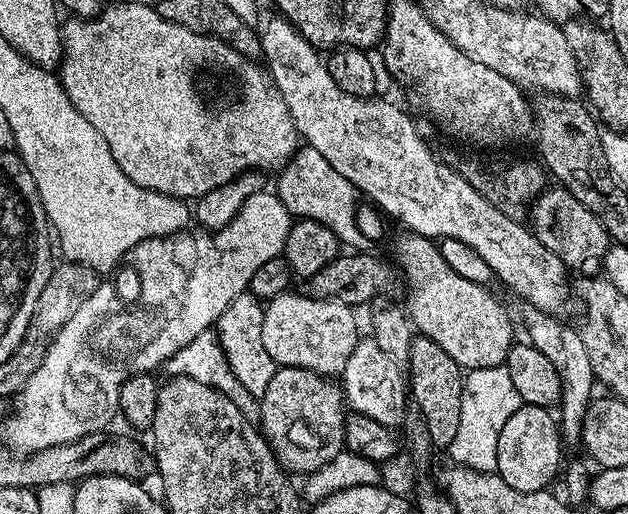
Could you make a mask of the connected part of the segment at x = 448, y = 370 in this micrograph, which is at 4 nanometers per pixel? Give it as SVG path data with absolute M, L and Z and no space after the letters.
M414 335L407 361L407 388L412 403L414 400L418 404L414 405L420 411L430 445L434 449L447 450L451 442L455 442L455 433L459 430L459 406L463 406L464 385L463 369L457 365L455 358L451 358L451 354L445 353L431 338Z

